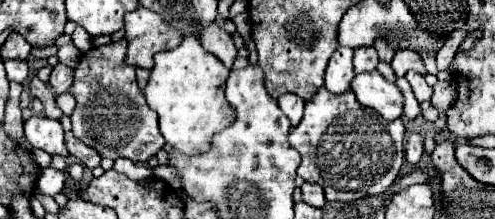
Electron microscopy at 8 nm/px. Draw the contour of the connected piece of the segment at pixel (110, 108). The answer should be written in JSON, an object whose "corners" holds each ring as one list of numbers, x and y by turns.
{"corners":[[127,40,93,48,91,56,83,56,75,68,75,80,69,88,77,100,77,106,71,114,73,134,83,140,87,146,95,148,105,158,125,156,133,162,147,162,155,156,165,140,157,128,157,112,153,112,143,98,137,80,135,66,125,62]]}

